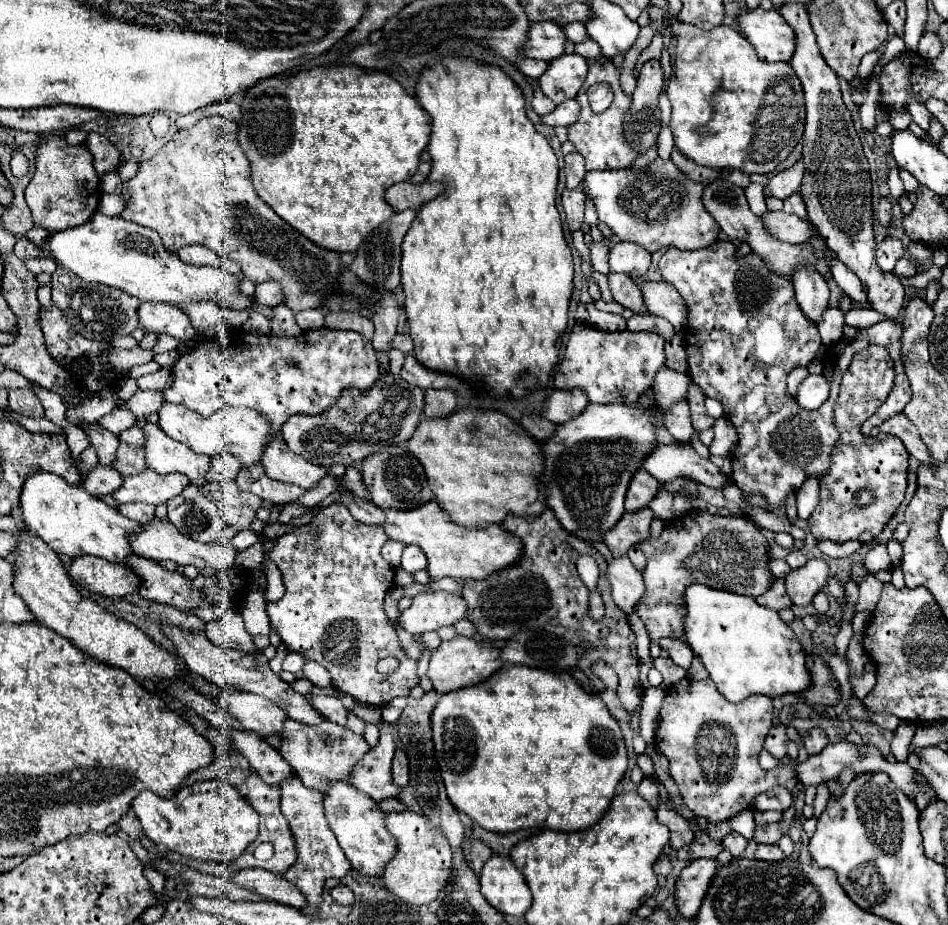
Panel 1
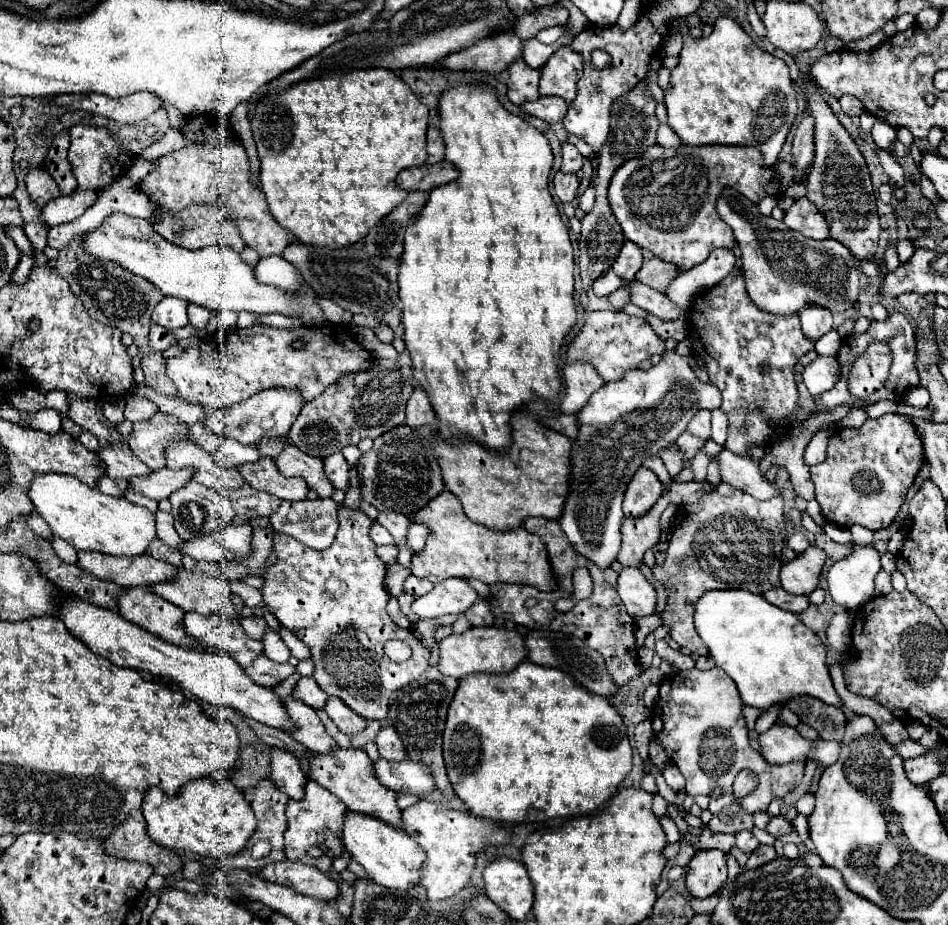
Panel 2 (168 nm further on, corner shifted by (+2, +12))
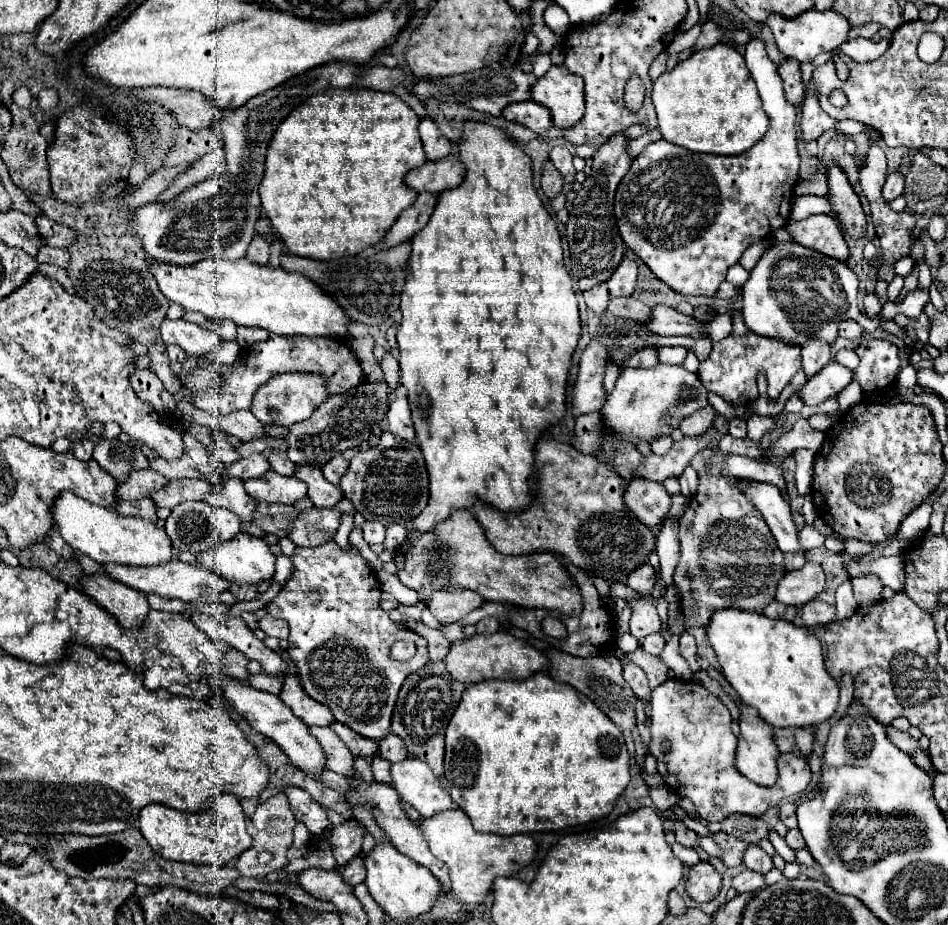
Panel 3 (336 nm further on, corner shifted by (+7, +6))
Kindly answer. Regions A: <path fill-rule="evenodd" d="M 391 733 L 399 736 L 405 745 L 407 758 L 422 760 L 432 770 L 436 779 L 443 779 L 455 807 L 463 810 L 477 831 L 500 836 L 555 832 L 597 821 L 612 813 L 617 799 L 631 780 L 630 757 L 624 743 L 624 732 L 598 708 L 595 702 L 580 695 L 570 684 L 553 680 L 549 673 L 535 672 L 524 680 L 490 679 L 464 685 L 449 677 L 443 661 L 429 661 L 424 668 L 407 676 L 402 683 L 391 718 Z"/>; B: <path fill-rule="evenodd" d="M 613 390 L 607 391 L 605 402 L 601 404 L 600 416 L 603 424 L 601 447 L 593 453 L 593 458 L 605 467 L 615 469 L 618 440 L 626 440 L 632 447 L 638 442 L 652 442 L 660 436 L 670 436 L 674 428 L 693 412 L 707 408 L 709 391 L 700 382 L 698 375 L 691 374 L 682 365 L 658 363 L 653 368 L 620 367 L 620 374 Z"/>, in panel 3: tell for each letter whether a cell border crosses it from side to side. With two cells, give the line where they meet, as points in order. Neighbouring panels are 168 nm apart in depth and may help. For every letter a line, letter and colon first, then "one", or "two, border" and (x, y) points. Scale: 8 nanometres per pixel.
A: two, border (466, 685), (445, 727), (442, 762), (443, 778)
B: one

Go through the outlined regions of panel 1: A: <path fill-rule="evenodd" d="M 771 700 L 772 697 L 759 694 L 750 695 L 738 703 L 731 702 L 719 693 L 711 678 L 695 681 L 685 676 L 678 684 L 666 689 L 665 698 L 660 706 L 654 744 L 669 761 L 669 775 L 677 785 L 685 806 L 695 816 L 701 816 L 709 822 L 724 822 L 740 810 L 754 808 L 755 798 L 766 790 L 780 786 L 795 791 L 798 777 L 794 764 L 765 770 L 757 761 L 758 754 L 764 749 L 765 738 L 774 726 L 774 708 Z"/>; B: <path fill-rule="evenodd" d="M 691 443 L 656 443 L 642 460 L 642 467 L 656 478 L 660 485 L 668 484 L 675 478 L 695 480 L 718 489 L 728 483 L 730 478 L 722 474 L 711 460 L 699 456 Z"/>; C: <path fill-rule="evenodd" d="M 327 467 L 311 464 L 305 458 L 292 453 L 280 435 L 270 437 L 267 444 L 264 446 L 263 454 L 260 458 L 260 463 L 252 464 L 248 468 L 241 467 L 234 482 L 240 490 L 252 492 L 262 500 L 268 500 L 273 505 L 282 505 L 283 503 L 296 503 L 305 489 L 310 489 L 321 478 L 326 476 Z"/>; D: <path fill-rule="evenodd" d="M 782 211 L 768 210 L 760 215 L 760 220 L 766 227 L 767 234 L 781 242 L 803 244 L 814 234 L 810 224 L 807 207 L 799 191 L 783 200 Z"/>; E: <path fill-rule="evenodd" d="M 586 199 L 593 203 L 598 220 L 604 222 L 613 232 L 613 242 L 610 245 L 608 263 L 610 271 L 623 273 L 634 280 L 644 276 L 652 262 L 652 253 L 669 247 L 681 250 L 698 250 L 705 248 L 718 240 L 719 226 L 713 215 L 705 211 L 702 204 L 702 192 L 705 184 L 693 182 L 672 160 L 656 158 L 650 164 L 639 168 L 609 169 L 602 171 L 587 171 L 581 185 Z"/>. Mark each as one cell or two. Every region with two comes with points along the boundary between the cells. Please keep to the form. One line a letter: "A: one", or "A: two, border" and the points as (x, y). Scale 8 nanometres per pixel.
A: one
B: one
C: two, border (260, 463), (263, 471), (269, 477), (279, 481), (294, 483), (304, 489)
D: two, border (782, 211), (793, 213), (809, 223)
E: two, border (614, 241), (639, 243), (651, 253)

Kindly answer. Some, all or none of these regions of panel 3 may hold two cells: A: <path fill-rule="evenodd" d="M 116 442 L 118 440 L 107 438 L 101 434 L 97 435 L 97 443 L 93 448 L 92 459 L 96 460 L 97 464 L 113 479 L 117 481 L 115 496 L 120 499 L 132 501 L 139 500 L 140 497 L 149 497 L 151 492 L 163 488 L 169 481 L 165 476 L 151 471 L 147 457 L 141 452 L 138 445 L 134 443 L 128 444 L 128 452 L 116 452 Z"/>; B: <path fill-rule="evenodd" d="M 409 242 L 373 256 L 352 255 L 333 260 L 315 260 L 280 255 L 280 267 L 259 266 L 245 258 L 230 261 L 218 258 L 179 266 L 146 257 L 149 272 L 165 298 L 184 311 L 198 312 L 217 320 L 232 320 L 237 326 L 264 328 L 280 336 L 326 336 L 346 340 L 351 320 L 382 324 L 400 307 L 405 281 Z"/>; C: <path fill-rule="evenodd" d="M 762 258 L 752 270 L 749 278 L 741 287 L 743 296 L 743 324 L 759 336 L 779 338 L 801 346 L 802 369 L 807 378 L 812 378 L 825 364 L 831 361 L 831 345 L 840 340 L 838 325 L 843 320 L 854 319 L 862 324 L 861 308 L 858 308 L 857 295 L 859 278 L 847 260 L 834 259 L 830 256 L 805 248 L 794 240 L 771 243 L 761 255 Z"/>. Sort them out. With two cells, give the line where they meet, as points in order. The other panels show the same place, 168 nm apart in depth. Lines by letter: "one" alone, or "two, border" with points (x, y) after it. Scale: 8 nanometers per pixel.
A: two, border (148, 467), (134, 469), (117, 483)
B: two, border (280, 267), (289, 272), (305, 275), (341, 307), (350, 321)
C: two, border (801, 345), (810, 336), (822, 337), (830, 345)

